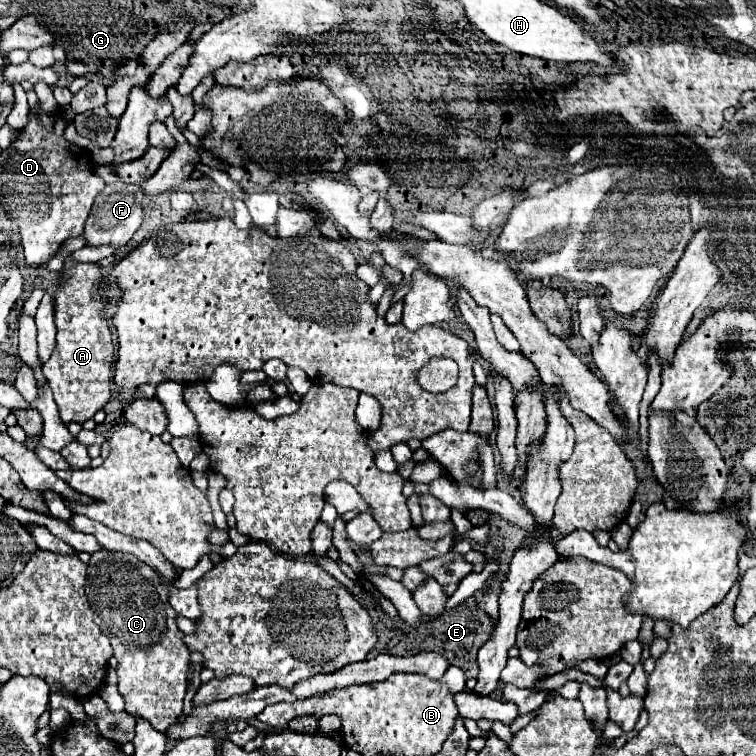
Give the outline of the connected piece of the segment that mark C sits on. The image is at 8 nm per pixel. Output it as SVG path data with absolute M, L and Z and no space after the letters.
M101 548L91 554L85 594L95 612L95 624L109 638L113 656L119 660L117 686L125 698L125 712L149 720L159 732L167 730L183 712L189 670L189 650L177 628L167 586L133 554Z

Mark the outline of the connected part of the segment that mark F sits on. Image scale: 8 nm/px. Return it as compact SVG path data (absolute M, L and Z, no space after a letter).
M105 164L105 166L95 168L95 172L105 180L107 186L95 198L95 204L91 208L91 214L87 218L87 226L83 232L87 238L87 244L91 244L91 246L101 246L101 244L111 244L115 248L125 246L143 222L143 190L135 184L125 184L117 176L113 166L115 164Z

